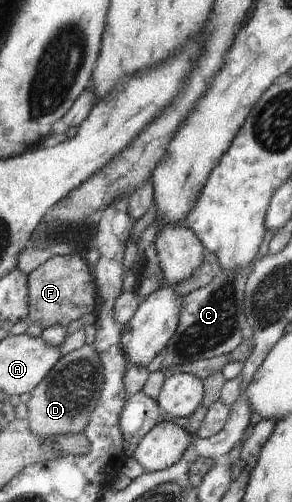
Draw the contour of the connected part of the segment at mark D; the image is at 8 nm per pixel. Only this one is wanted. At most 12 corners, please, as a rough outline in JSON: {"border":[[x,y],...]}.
{"border":[[92,345],[62,356],[31,391],[43,440],[88,425],[103,388]]}

